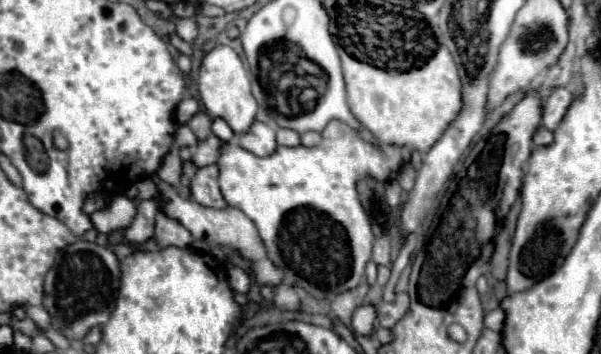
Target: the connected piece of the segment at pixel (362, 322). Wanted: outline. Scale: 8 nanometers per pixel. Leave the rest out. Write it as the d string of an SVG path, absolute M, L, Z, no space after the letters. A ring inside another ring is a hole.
M362 305L356 309L352 317L352 327L358 335L370 335L374 331L374 307L372 305Z

